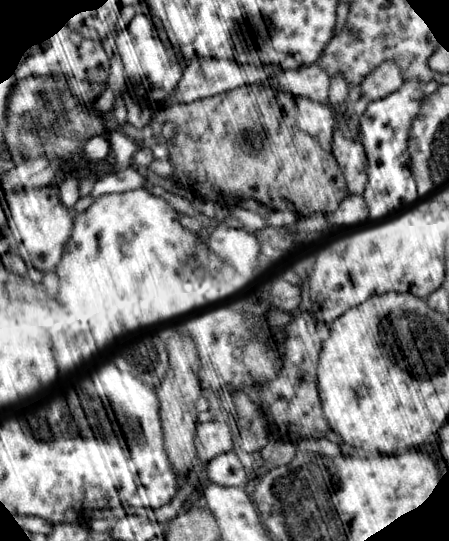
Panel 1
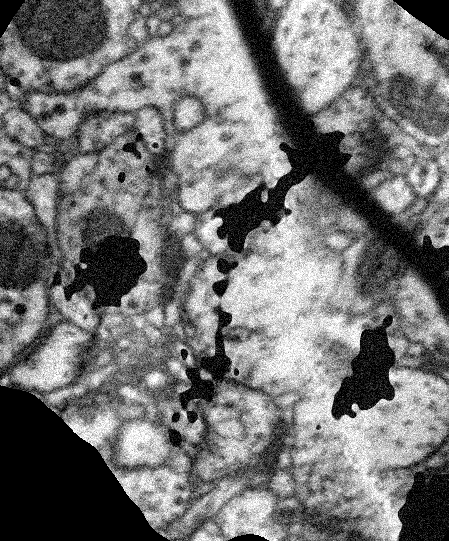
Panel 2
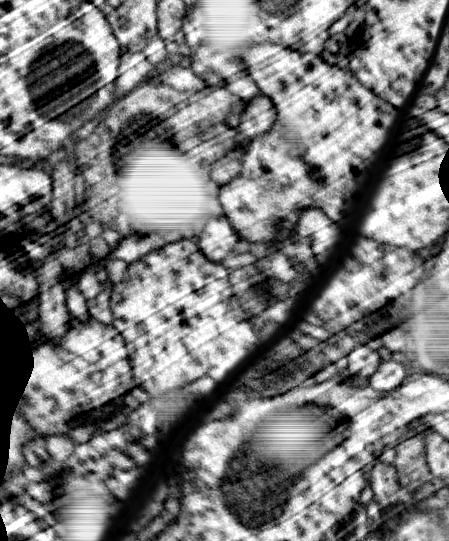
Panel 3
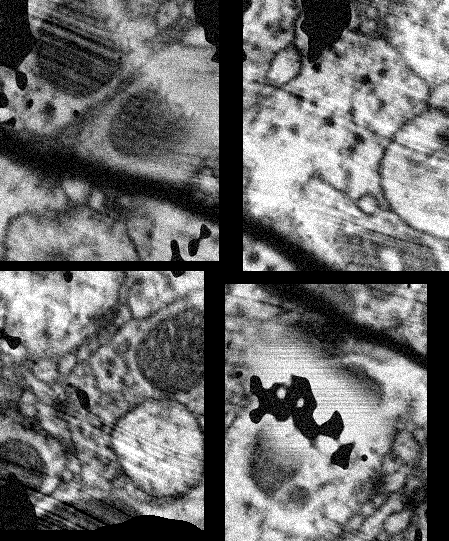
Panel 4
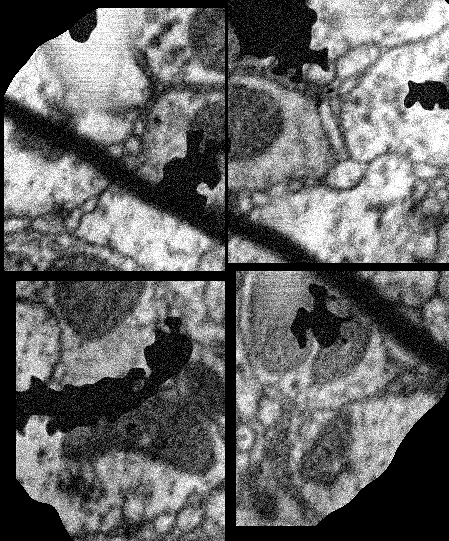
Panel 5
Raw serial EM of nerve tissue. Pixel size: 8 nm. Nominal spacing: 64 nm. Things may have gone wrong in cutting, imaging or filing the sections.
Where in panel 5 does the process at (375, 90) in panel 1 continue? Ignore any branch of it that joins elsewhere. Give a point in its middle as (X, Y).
(356, 62)

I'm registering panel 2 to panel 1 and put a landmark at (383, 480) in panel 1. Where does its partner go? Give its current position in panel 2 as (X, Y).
(385, 30)

